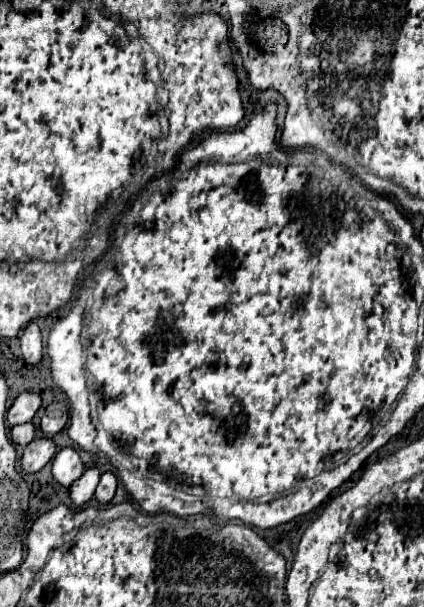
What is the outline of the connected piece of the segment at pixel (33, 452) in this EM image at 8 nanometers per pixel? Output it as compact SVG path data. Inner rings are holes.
M48 437L34 439L30 445L24 447L20 467L24 473L38 473L54 455L56 455L56 445L52 439Z

